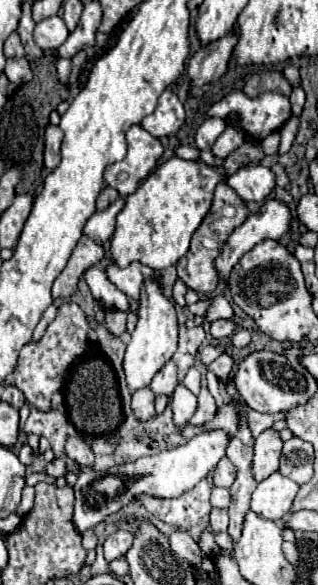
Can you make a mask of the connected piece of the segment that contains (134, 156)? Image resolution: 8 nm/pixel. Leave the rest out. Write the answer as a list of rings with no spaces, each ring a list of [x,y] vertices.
[[[141,126],[127,130],[127,156],[105,168],[105,186],[115,188],[119,194],[133,194],[141,180],[145,180],[157,166],[163,146]]]

